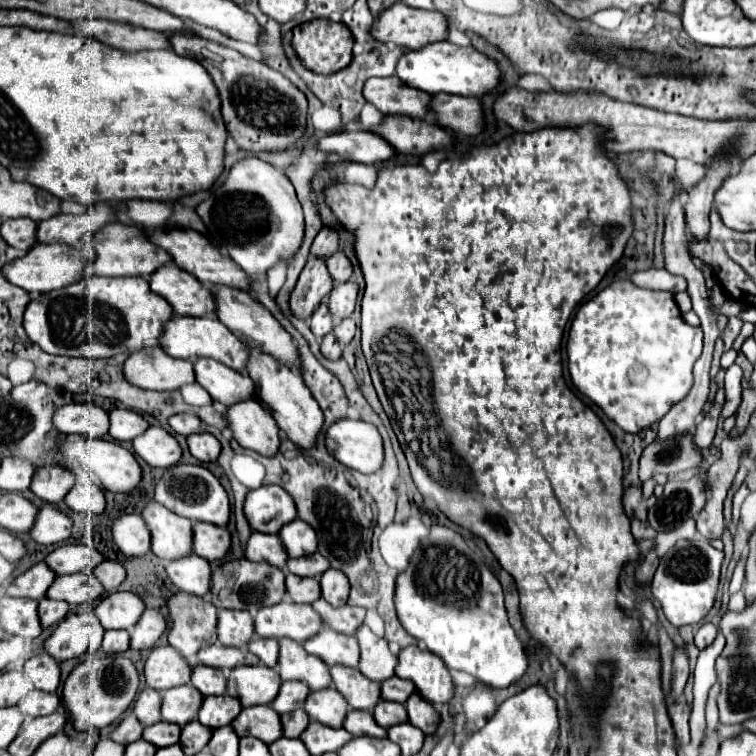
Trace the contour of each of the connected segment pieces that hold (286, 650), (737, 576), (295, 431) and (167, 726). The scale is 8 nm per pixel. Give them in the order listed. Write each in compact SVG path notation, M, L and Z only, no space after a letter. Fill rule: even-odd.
M281 639L281 653L279 653L279 675L283 681L295 679L303 681L311 687L311 691L319 691L331 687L331 673L329 667L315 655L307 653L301 643L291 639Z
M742 557L734 570L734 573L730 582L730 586L729 586L729 592L731 595L733 593L736 593L740 589L742 589L743 584L745 582L745 569L744 569L743 562L744 562L744 559Z
M247 347L247 349L251 353L251 357L249 357L249 363L245 367L245 373L255 381L257 397L263 401L263 405L269 407L279 429L285 431L285 435L291 437L291 441L299 449L305 449L305 451L315 449L317 435L321 433L325 417L323 417L319 403L315 401L309 387L305 385L303 377L297 371L291 371L287 365L281 365L281 363L277 365L277 361L271 355L261 353L259 349L251 349L251 347Z
M161 721L161 723L155 723L155 725L145 727L143 739L147 739L149 743L153 743L157 747L169 747L169 745L179 743L179 733L181 733L181 727L179 725Z

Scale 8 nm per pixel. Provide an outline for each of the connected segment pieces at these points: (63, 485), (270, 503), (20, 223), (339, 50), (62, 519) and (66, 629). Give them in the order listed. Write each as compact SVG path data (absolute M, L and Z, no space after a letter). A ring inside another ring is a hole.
M61 465L37 467L37 473L31 483L31 491L47 503L61 503L63 497L75 485L75 475Z
M261 485L247 493L245 515L255 531L277 535L285 523L291 523L291 519L297 517L297 509L283 487Z
M7 219L1 225L1 235L11 247L29 251L37 243L37 223L33 219Z
M313 19L293 29L293 49L297 51L303 65L315 73L329 75L345 69L351 63L353 35L343 23L333 23L329 19Z
M43 505L39 511L39 517L35 519L35 525L31 529L31 537L37 543L53 545L69 539L73 533L73 521L67 513L61 509L55 509L53 505Z
M93 611L73 613L57 625L53 635L45 641L45 649L57 661L81 657L83 653L97 651L101 647L103 633L105 629Z

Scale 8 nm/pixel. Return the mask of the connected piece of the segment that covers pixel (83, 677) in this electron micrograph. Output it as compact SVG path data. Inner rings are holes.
M123 655L89 657L67 677L63 687L63 701L73 717L73 727L77 731L87 731L89 727L101 729L117 721L129 709L129 705L135 701L137 689L139 673L131 659Z

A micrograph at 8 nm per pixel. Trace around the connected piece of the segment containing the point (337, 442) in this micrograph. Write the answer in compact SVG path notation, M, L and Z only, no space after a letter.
M341 419L327 429L327 449L349 469L375 473L381 469L385 453L383 439L375 425L365 421Z

